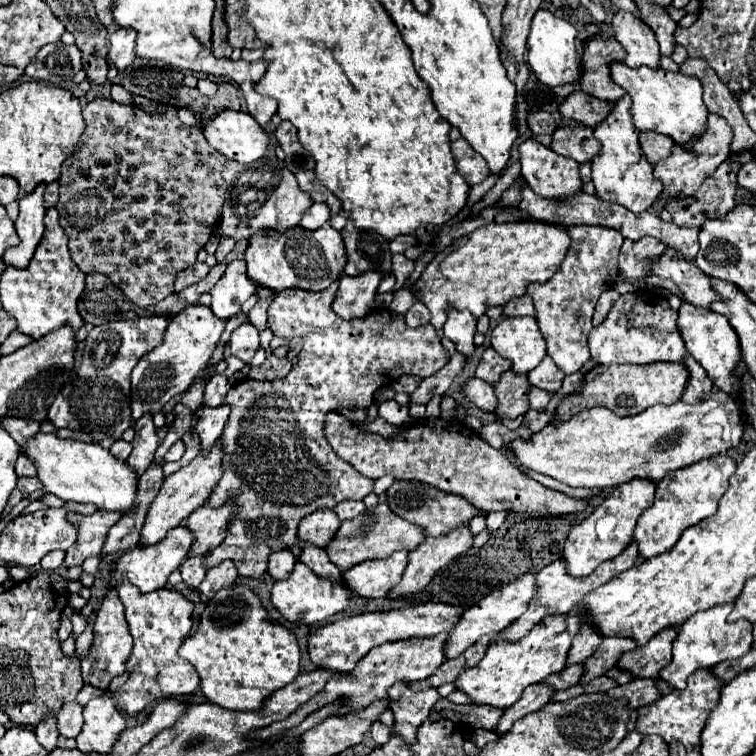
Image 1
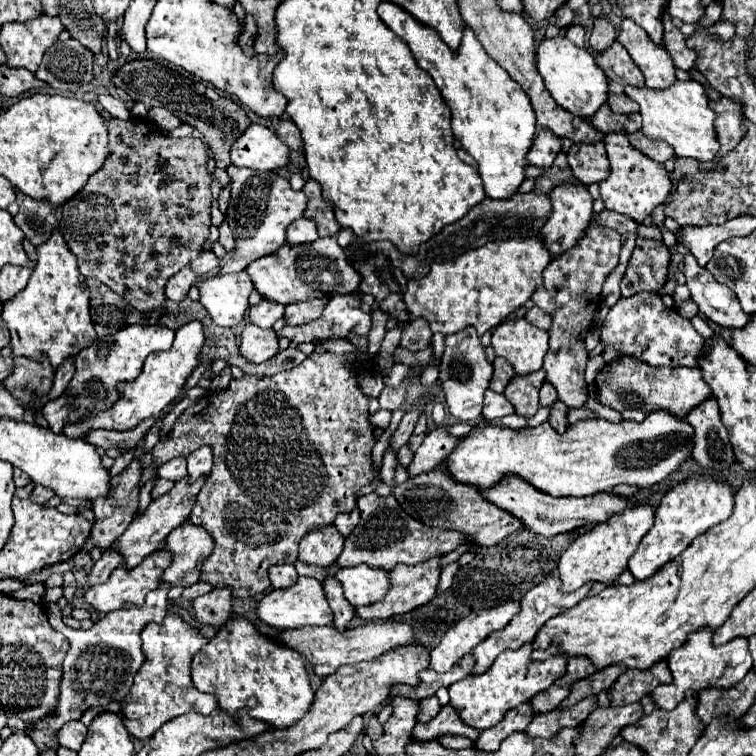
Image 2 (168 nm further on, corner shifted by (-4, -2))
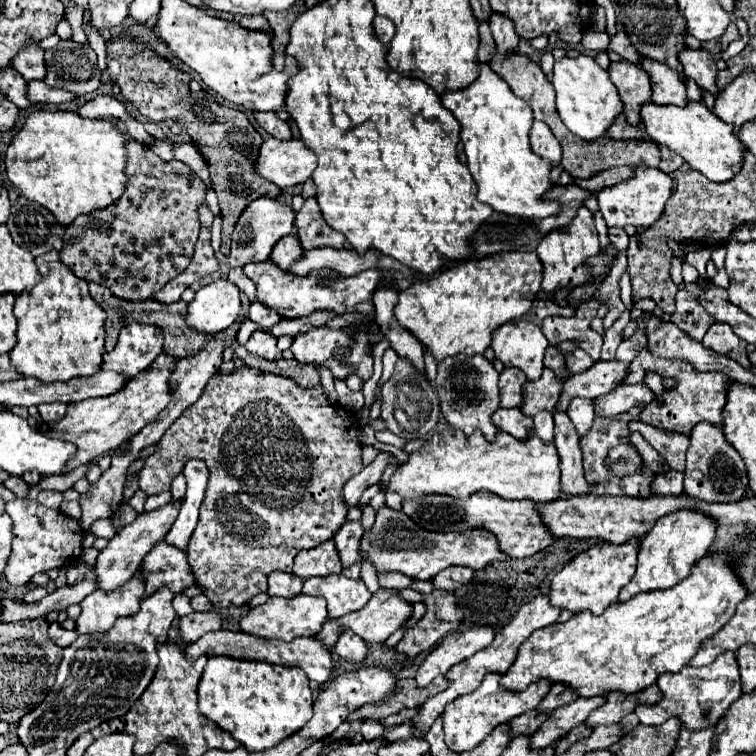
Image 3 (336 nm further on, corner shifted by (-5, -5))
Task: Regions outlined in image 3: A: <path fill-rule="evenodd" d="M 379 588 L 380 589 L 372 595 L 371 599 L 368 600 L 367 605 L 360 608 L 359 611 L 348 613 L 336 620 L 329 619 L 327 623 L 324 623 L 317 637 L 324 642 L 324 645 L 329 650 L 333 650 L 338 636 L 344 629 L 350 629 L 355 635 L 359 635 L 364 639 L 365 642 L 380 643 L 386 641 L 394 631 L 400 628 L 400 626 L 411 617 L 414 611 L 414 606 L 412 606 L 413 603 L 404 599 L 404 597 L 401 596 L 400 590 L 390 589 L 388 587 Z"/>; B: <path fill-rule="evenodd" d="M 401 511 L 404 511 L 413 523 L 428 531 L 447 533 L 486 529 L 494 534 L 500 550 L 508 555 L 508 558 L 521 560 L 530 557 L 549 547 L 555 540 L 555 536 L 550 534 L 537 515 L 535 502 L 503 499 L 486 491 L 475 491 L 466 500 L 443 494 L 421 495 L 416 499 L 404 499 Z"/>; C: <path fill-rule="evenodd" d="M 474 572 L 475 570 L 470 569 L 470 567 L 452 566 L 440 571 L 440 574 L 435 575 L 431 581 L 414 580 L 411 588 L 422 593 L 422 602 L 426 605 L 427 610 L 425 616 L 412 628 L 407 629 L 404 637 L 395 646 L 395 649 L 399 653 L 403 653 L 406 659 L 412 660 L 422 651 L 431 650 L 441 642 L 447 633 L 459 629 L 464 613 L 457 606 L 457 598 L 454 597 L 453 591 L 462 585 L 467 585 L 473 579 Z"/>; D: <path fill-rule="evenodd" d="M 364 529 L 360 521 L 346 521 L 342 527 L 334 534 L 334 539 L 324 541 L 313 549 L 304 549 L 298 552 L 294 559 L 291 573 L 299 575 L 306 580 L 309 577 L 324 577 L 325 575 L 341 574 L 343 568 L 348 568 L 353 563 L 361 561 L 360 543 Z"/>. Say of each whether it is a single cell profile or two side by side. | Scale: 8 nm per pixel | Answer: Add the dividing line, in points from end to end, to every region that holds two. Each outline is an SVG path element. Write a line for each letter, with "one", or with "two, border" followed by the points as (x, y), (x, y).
A: one
B: one
C: two, border (431, 581), (435, 588), (452, 592)
D: two, border (333, 539), (337, 553), (343, 567)

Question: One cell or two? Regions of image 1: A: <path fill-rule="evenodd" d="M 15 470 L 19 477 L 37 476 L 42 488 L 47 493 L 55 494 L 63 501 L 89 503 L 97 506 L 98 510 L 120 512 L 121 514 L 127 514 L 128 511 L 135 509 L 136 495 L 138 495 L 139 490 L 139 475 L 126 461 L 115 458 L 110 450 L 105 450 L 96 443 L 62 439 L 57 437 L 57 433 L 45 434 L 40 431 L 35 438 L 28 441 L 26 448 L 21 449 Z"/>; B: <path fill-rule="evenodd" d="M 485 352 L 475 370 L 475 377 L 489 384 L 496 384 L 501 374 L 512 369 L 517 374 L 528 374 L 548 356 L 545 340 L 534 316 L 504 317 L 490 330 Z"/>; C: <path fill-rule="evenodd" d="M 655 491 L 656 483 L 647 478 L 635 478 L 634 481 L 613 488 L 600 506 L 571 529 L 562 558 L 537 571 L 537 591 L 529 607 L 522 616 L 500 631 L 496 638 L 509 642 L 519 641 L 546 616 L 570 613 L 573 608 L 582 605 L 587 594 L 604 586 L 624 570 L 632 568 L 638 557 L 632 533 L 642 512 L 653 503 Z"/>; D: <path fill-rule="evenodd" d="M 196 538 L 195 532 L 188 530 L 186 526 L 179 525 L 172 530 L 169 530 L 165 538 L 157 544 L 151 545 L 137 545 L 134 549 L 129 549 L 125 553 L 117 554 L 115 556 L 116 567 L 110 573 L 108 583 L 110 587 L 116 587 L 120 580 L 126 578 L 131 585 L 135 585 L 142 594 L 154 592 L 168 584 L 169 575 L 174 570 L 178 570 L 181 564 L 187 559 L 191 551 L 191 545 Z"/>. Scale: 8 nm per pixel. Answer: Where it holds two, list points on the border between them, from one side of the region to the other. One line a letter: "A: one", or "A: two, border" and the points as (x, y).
A: two, border (21, 452), (34, 464), (37, 475)
B: two, border (487, 343), (505, 357), (510, 362), (512, 368)
C: two, border (633, 543), (602, 561), (585, 576), (572, 576), (566, 570), (562, 556)
D: one

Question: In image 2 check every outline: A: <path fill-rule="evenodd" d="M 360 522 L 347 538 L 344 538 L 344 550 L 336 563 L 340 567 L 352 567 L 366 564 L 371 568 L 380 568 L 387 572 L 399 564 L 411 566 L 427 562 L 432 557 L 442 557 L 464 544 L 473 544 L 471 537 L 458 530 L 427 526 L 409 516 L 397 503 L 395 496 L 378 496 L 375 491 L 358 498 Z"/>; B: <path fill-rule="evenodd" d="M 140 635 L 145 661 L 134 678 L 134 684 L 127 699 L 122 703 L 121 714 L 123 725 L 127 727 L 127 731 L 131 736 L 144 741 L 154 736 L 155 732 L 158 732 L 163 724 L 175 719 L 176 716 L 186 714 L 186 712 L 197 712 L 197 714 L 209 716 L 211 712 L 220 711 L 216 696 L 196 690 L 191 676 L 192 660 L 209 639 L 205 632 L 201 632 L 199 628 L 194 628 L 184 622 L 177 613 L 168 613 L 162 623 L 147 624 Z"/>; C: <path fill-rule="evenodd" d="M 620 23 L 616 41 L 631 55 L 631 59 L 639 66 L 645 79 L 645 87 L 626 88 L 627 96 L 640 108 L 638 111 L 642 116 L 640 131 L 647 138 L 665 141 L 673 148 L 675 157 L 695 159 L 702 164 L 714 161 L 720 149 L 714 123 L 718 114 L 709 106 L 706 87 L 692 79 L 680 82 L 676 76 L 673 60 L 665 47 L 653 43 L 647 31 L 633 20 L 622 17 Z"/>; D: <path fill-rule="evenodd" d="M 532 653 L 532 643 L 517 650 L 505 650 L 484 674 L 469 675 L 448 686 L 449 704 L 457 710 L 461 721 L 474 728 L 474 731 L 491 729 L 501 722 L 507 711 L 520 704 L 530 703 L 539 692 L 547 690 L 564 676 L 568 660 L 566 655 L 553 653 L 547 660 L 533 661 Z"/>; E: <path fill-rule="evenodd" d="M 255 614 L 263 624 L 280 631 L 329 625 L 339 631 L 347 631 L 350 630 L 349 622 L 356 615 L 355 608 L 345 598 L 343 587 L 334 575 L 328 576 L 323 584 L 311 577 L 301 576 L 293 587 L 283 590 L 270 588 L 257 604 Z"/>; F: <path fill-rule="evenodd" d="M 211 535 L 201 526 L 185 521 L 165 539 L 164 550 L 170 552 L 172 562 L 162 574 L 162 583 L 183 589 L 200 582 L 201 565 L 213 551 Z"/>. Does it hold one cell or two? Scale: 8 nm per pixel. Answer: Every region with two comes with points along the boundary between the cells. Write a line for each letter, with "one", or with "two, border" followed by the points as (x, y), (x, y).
A: one
B: one
C: two, border (677, 80), (665, 89), (645, 87)
D: one
E: two, border (322, 584), (326, 602), (332, 611), (332, 624)
F: one

